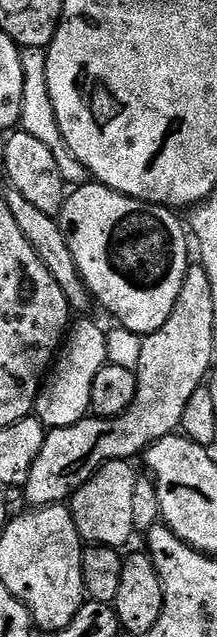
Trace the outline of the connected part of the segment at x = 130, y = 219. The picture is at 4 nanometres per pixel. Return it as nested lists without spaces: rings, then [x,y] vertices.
[[[96,183],[76,186],[66,196],[65,206],[61,208],[61,229],[65,232],[71,255],[81,273],[81,280],[85,282],[85,288],[89,290],[92,300],[96,304],[98,301],[114,317],[114,322],[127,331],[140,335],[159,331],[159,327],[163,327],[163,323],[171,319],[175,299],[179,299],[183,279],[191,264],[191,241],[182,218],[180,221],[173,213],[176,212],[172,208],[150,205],[140,201],[138,197],[128,197]]]

